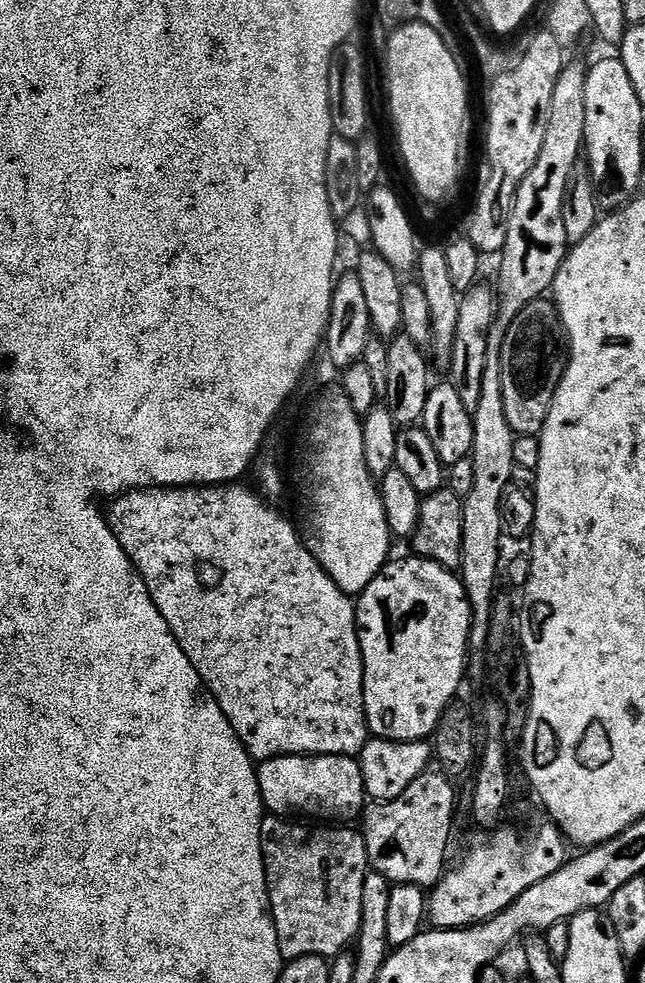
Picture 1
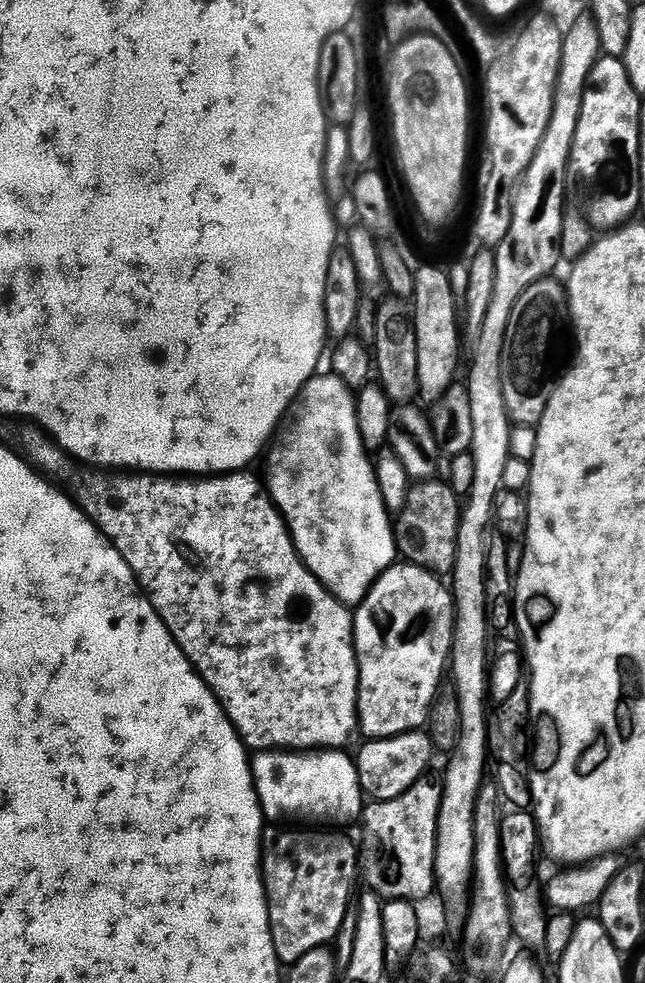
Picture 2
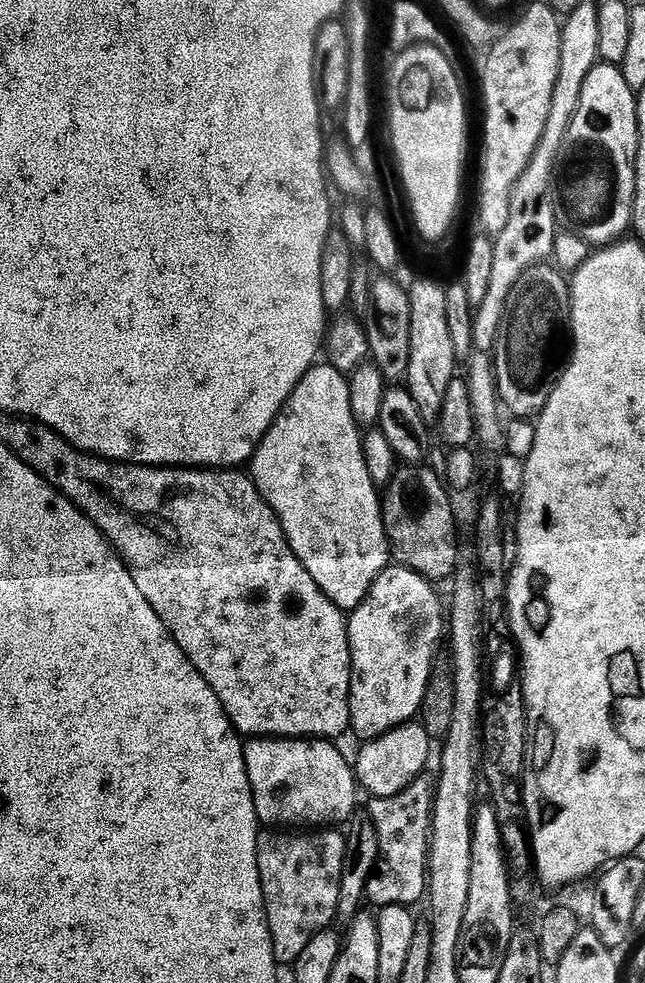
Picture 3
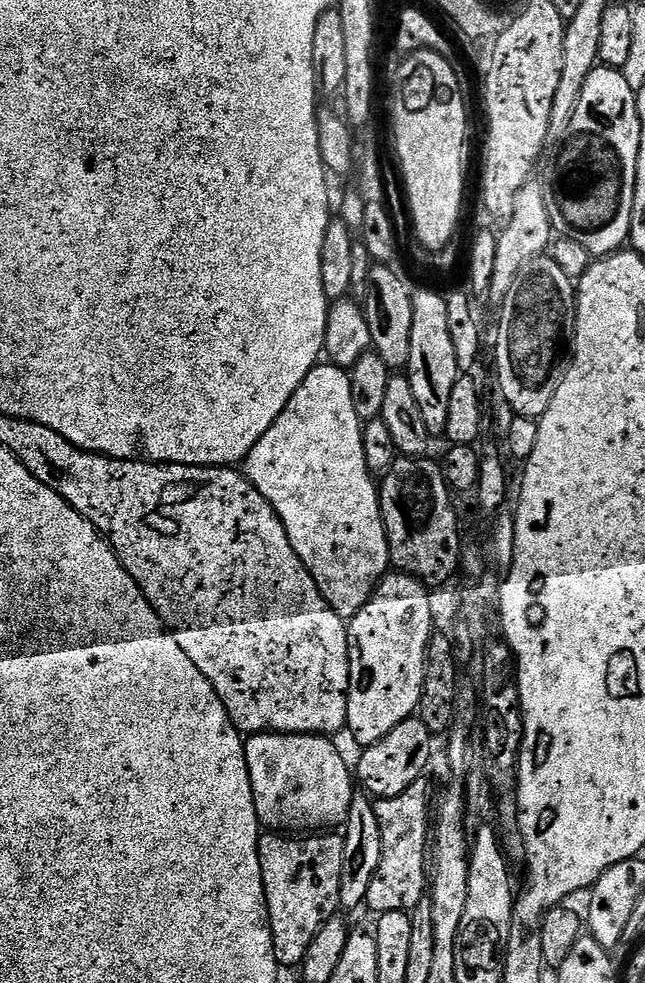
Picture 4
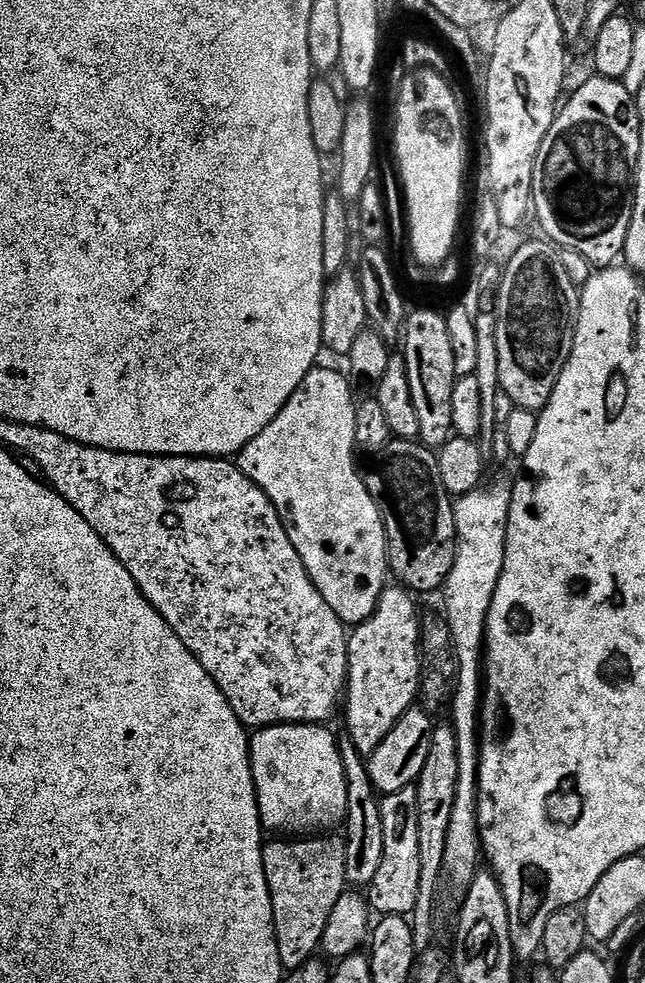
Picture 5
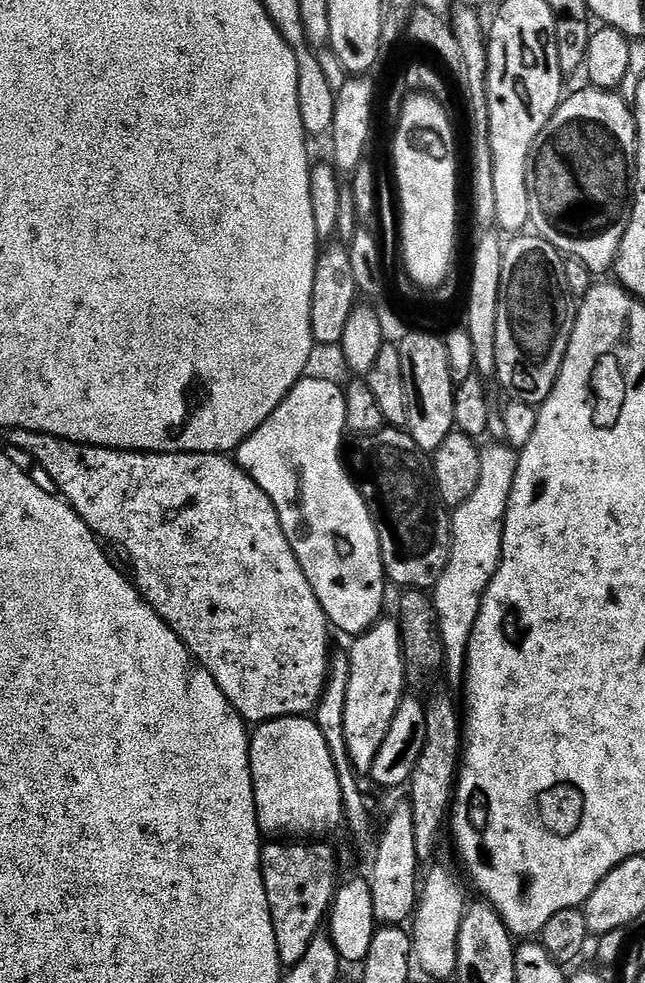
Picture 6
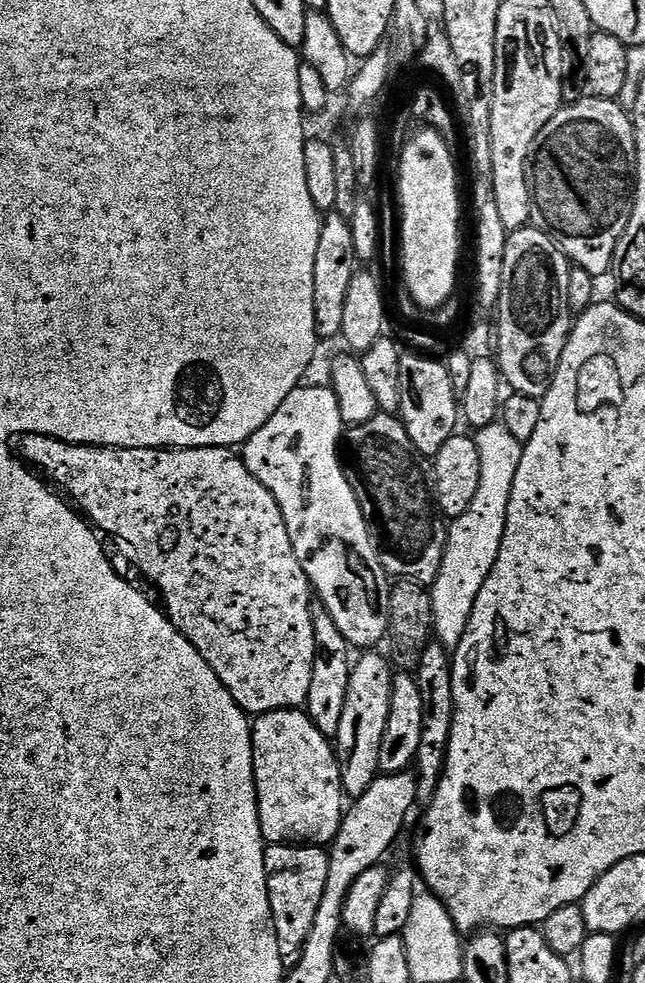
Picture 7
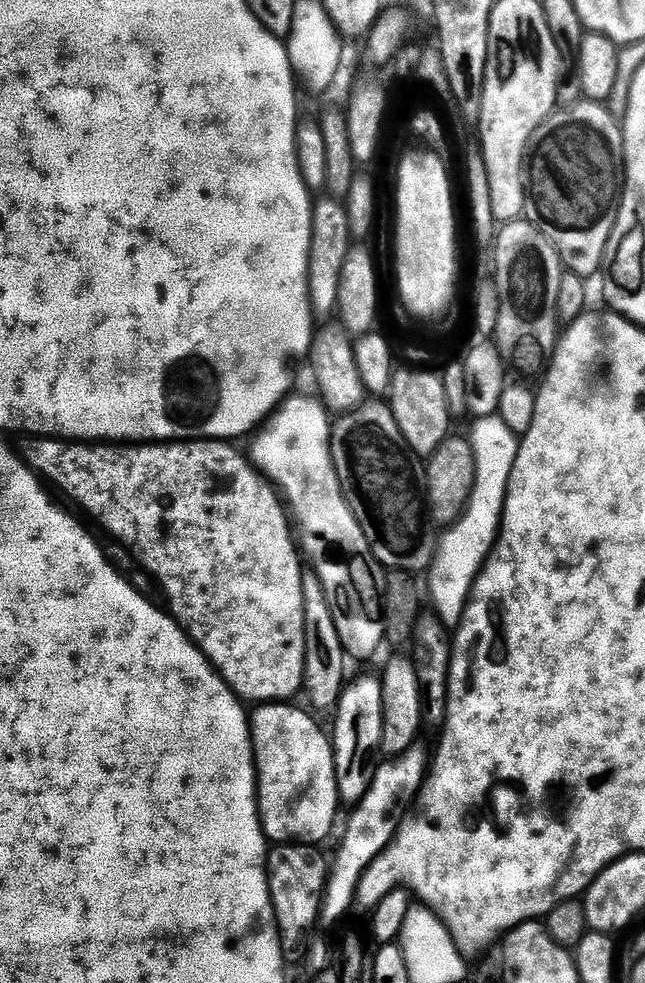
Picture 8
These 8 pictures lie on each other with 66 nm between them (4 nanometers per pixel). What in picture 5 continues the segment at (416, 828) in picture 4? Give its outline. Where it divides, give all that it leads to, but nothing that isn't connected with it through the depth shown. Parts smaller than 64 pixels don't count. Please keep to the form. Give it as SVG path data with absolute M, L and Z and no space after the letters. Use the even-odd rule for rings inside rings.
M415 787L389 792L379 801L383 831L381 866L366 892L366 903L380 916L411 917L414 902L418 902L418 794Z

